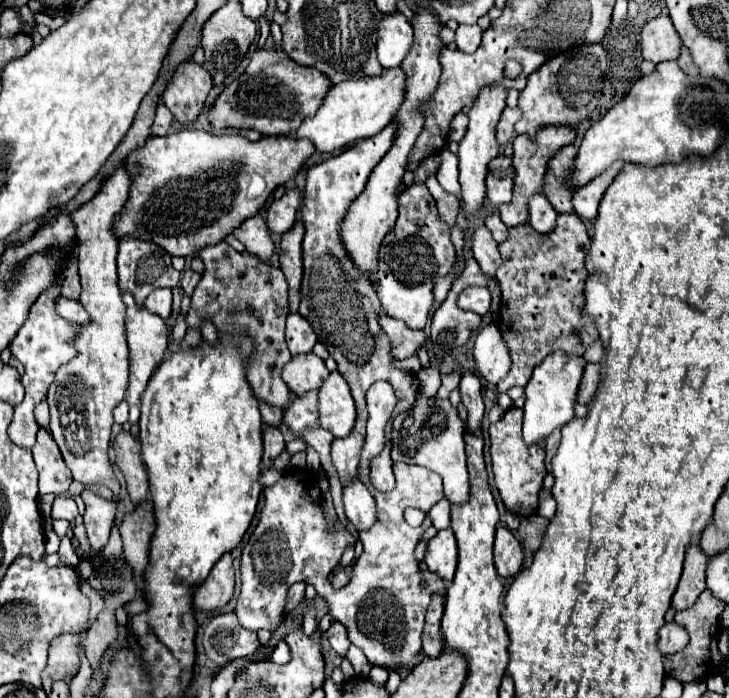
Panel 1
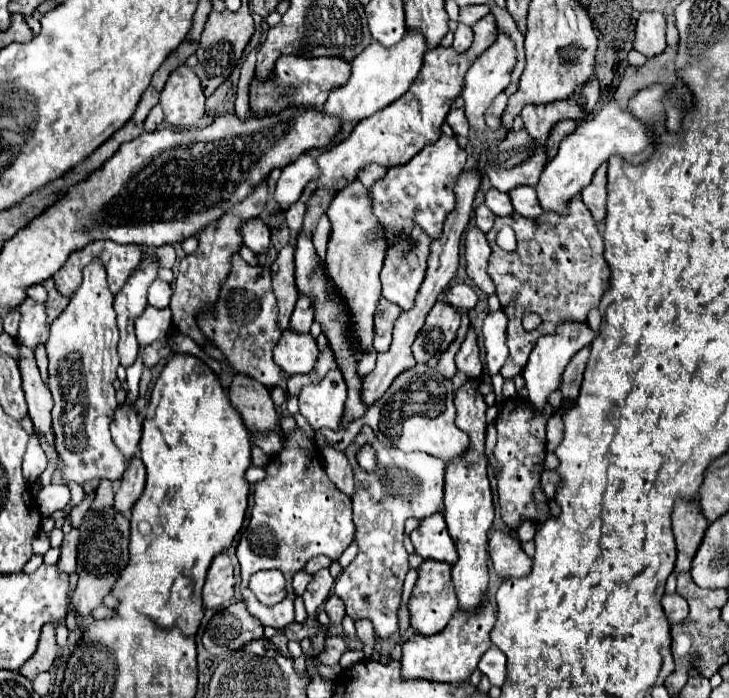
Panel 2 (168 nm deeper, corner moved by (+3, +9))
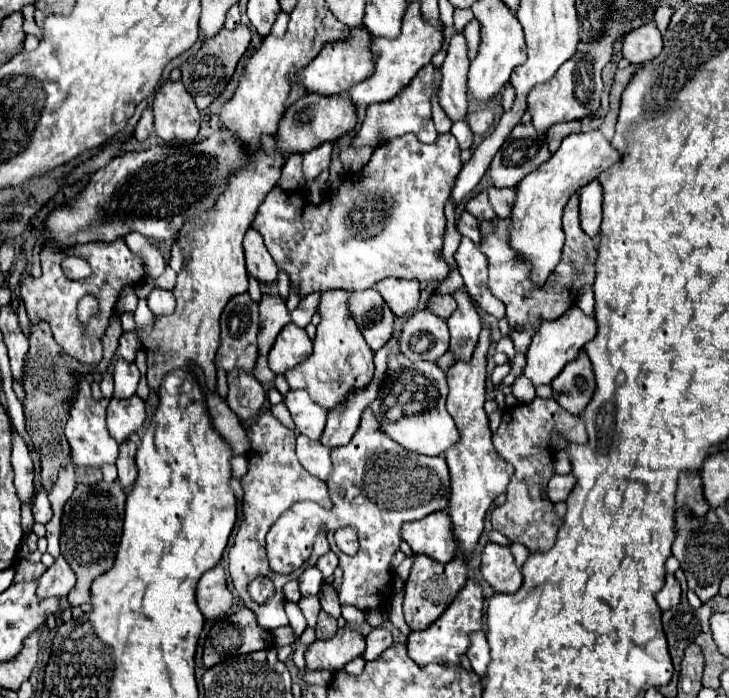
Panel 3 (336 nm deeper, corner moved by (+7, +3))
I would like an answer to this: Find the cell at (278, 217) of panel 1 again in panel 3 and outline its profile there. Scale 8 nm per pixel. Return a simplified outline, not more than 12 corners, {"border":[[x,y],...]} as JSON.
{"border":[[329,142],[303,154],[303,176],[315,180],[331,164]]}

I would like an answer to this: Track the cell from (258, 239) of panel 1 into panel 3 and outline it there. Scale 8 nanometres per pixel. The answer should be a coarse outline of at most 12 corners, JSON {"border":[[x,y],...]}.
{"border":[[249,228],[243,240],[247,272],[261,282],[277,278],[263,236]]}

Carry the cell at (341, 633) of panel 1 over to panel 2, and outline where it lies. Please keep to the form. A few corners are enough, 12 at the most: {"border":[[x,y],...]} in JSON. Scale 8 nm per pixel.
{"border":[[331,594],[325,602],[333,626],[339,628],[345,606]]}

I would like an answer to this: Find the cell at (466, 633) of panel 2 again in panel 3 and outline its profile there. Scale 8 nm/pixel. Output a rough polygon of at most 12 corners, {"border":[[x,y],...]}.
{"border":[[469,580],[443,618],[409,634],[419,666],[461,666],[483,630],[481,586]]}

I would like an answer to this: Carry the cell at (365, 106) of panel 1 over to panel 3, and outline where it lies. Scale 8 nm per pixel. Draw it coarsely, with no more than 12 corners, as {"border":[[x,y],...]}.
{"border":[[409,6],[397,40],[371,42],[375,70],[355,108],[393,100],[441,50],[443,32]]}

